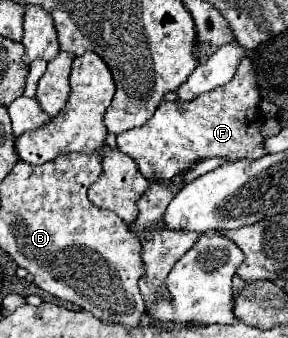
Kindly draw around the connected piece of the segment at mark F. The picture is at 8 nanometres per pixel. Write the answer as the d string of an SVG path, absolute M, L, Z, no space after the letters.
M244 57L228 85L216 87L190 103L160 103L146 125L120 133L116 143L136 161L138 171L146 179L172 179L208 157L222 157L230 163L240 159L260 159L266 151L264 137L260 133L264 113L258 111L258 103L260 91L256 73L252 61Z

